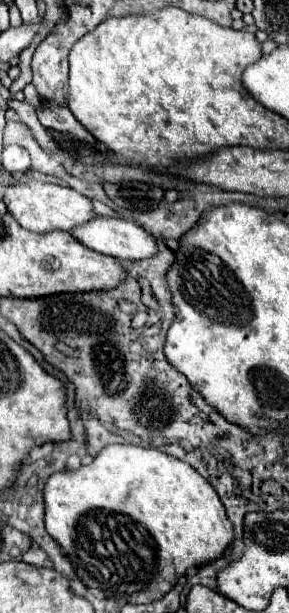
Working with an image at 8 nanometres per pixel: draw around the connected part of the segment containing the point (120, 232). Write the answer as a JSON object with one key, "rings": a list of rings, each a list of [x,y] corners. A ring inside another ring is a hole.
{"rings":[[[97,216],[71,234],[81,240],[81,244],[117,260],[145,260],[159,252],[157,240],[145,228],[121,218]]]}

